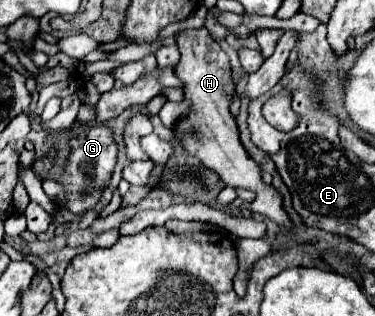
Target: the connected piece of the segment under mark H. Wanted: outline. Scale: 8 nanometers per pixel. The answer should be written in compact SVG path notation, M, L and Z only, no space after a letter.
M207 28L179 32L177 46L181 52L181 60L175 66L175 72L185 82L185 88L183 88L185 98L191 100L193 106L191 106L189 118L181 120L173 134L177 136L181 146L189 150L189 154L199 158L207 170L213 170L215 174L219 174L219 178L227 186L233 186L233 188L241 186L241 188L253 190L257 194L257 198L249 204L253 212L265 214L273 222L291 228L291 220L281 206L281 196L277 194L275 188L271 188L269 184L263 184L257 162L249 160L249 156L245 156L245 150L241 148L235 116L229 112L231 92L235 90L235 84L231 78L227 54L221 50L219 42L215 42L209 36Z

